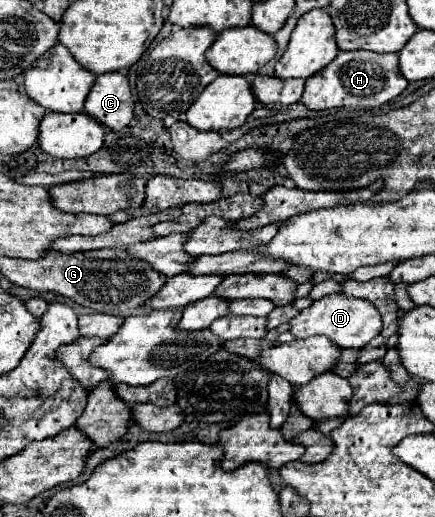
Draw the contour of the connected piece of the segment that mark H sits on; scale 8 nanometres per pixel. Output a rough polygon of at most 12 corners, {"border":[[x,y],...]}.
{"border":[[339,52],[305,82],[309,110],[377,108],[407,80],[397,54]]}

